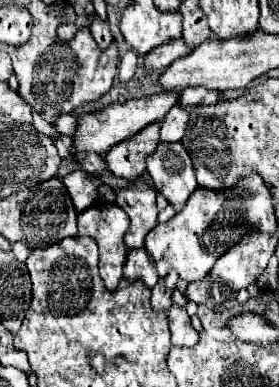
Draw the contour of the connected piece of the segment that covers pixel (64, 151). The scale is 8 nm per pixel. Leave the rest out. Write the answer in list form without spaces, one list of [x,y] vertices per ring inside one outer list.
[[[59,134],[57,138],[53,138],[53,144],[57,146],[61,158],[69,158],[69,156],[71,156],[71,138],[69,138],[69,136]]]

